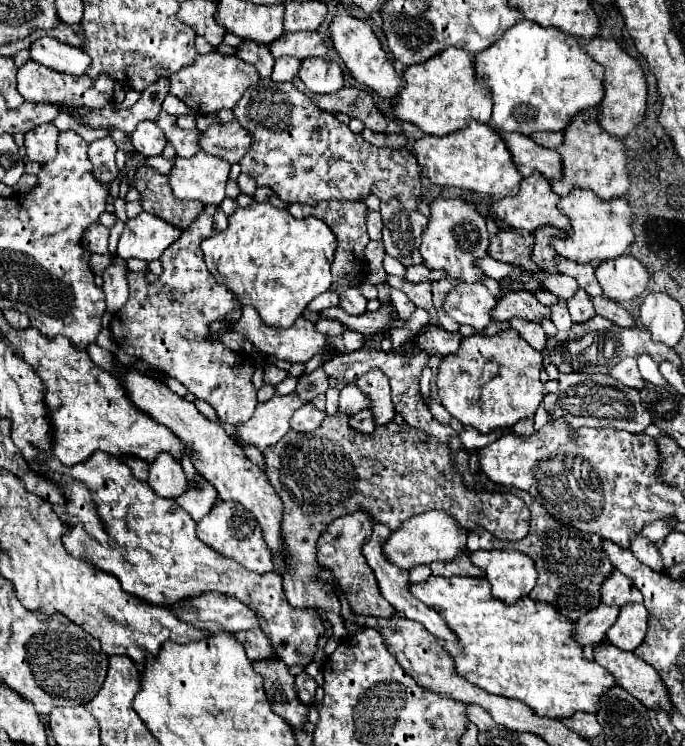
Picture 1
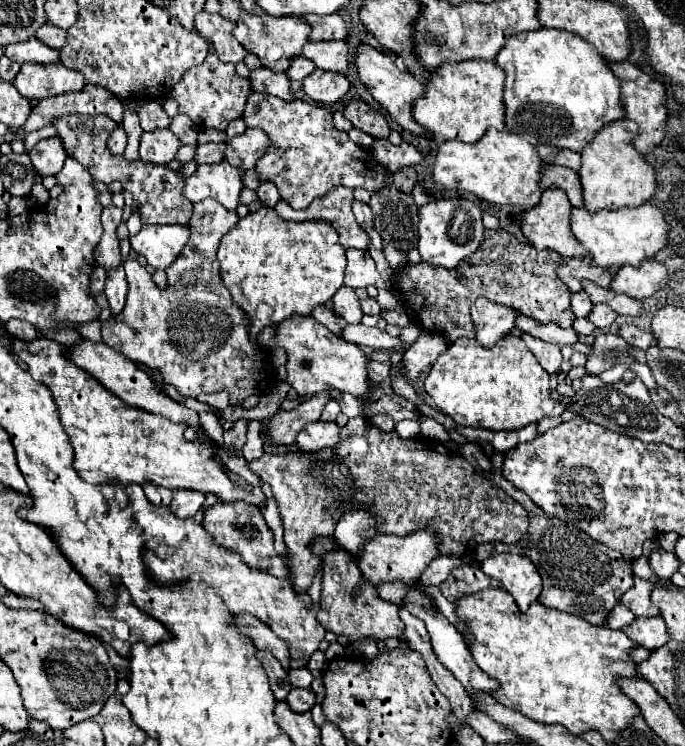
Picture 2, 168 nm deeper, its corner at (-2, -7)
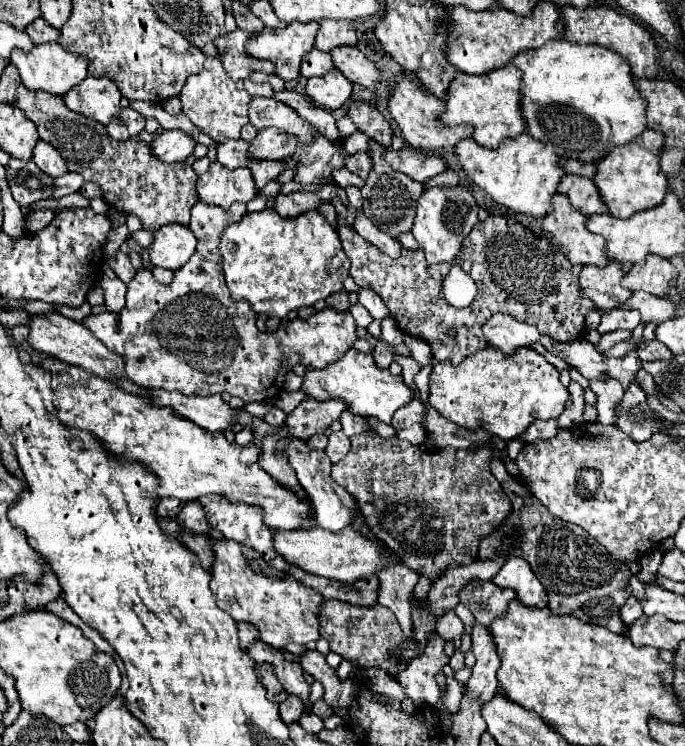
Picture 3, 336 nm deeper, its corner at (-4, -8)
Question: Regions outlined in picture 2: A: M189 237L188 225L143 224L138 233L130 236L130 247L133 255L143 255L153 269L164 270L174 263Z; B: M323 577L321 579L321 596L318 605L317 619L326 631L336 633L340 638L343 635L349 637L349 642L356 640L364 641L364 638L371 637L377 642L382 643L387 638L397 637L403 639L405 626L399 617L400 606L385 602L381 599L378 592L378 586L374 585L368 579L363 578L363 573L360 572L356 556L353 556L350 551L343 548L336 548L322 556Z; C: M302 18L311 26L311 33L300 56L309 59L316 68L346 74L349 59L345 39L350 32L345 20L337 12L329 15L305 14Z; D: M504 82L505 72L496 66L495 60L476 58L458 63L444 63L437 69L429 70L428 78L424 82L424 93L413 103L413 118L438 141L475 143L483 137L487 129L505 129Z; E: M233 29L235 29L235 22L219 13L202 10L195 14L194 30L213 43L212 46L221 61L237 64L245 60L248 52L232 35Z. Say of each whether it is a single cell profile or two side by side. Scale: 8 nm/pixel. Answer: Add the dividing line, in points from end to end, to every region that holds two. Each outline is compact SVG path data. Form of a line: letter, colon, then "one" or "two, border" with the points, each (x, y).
A: one
B: one
C: two, border (308, 40), (326, 41), (344, 40)
D: one
E: one

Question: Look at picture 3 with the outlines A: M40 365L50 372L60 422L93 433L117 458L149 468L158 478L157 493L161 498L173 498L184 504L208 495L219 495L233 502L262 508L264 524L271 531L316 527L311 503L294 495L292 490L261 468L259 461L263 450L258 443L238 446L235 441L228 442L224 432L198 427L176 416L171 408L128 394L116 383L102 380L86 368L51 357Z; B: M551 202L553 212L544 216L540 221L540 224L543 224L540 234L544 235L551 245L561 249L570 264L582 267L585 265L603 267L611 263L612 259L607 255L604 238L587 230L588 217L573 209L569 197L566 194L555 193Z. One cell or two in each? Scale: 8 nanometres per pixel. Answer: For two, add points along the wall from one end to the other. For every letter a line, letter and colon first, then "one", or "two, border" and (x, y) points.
A: one
B: one

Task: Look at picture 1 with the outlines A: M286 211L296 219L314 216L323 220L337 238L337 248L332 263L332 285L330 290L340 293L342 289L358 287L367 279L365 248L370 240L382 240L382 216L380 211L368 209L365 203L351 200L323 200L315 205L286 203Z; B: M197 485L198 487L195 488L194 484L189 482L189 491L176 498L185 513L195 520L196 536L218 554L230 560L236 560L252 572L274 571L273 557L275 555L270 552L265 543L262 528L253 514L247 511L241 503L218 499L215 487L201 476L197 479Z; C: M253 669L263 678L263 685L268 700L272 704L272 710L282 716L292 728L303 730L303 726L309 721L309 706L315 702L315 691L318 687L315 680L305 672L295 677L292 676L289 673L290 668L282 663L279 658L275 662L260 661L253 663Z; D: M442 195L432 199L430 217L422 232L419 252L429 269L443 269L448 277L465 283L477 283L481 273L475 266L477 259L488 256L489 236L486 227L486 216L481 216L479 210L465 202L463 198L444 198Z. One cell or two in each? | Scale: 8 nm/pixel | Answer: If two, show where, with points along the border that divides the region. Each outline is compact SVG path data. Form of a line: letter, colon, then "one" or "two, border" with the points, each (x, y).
A: two, border (367, 208), (365, 213), (365, 231), (370, 239)
B: two, border (217, 498), (208, 512), (196, 523)
C: two, border (294, 677), (293, 686), (296, 697), (308, 707)
D: one

